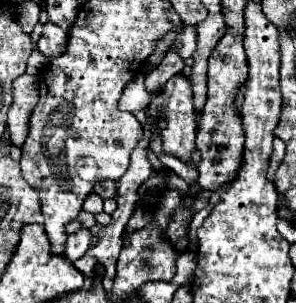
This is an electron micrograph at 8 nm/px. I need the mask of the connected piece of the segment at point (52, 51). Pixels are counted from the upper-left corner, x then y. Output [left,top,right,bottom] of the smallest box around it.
[38,21,68,57]

